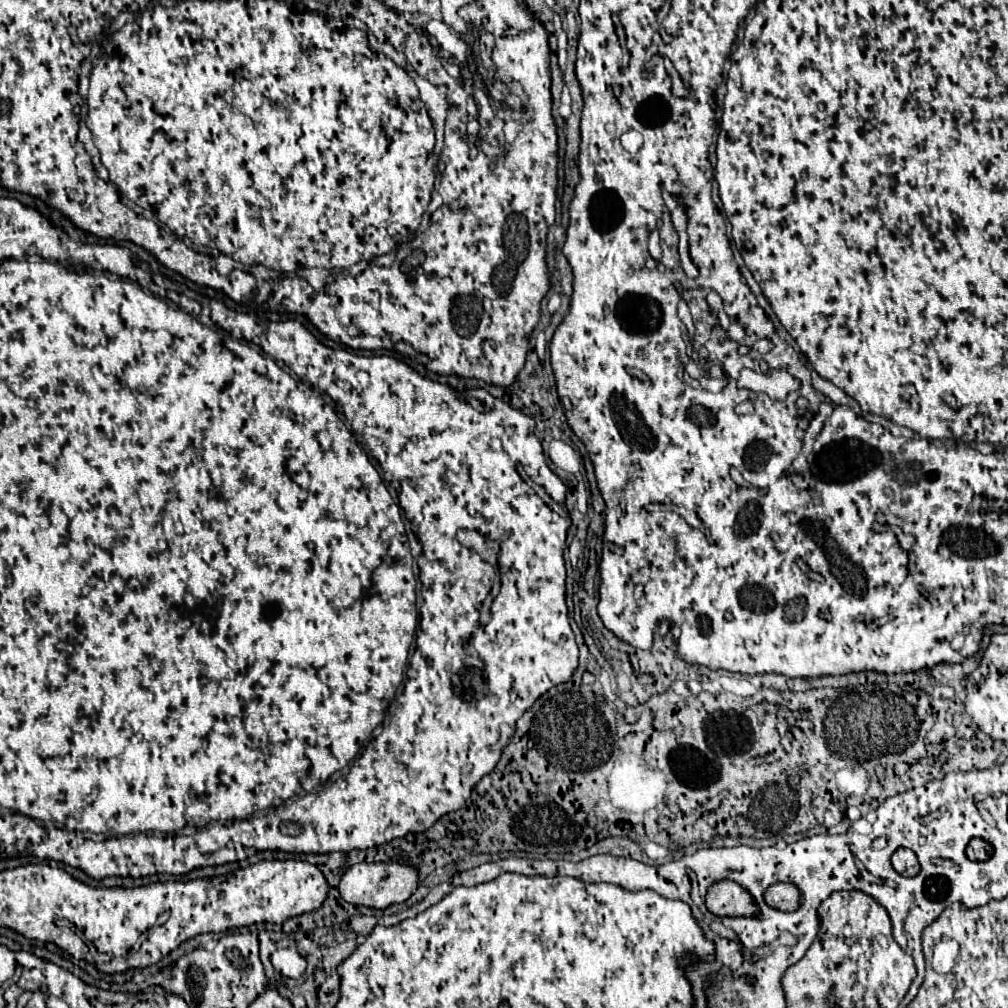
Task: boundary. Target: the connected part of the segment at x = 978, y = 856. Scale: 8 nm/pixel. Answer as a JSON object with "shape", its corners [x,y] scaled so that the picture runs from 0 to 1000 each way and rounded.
{"shape":[[[963,832],[959,838],[959,850],[965,854],[979,854],[985,848],[985,840],[975,832]]]}

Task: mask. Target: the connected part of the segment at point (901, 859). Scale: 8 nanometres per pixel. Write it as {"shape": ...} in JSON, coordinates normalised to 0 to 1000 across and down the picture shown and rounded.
{"shape":[[[890,842],[884,850],[886,862],[896,870],[908,870],[912,866],[912,854],[904,842]]]}

